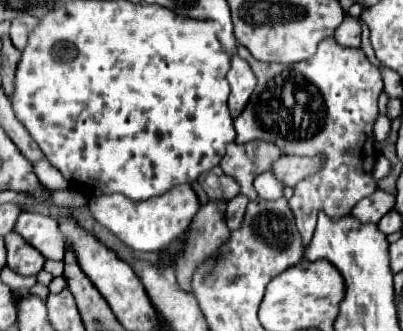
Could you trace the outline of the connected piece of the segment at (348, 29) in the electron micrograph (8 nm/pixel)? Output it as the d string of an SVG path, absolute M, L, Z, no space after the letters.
M346 17L342 21L342 25L336 29L334 39L342 47L360 47L360 25L358 25L358 21L352 17Z

